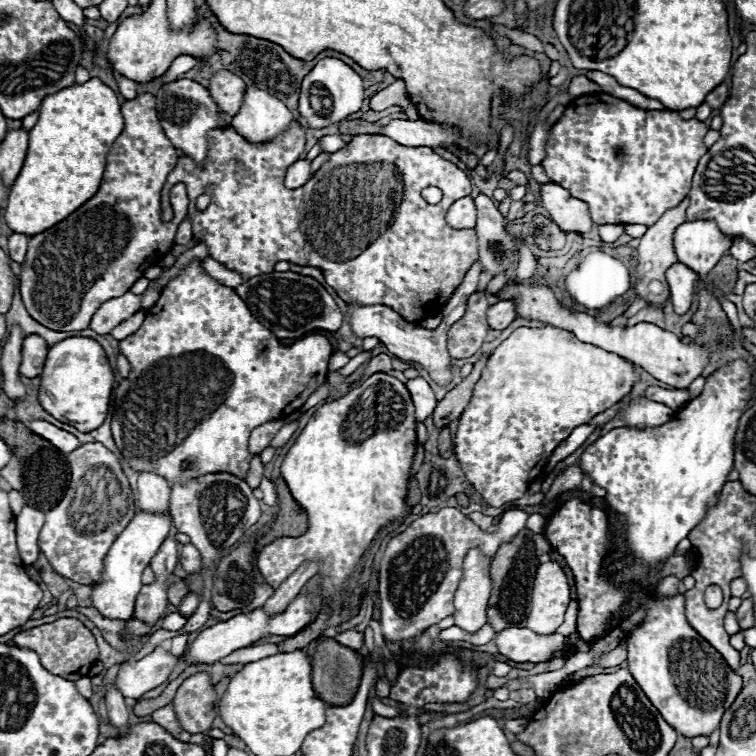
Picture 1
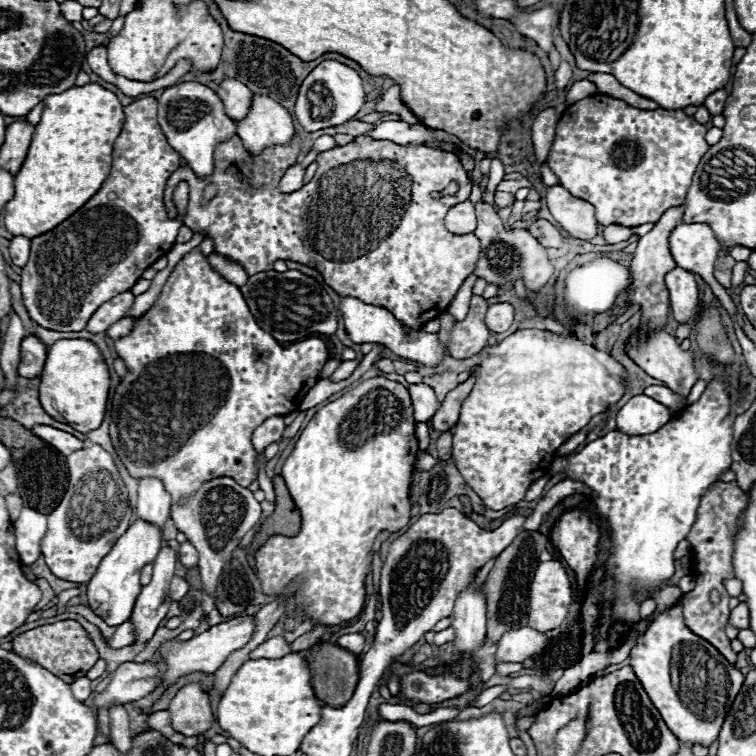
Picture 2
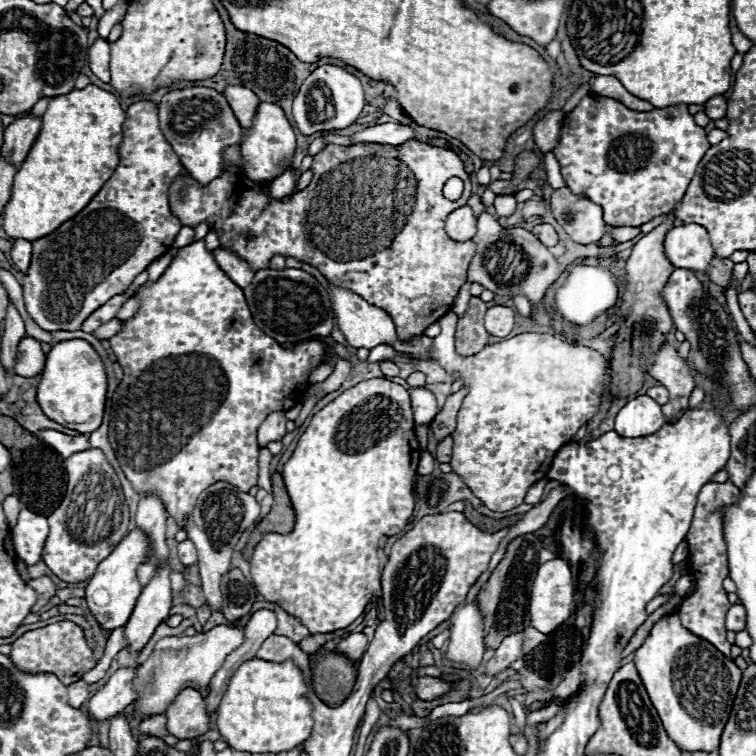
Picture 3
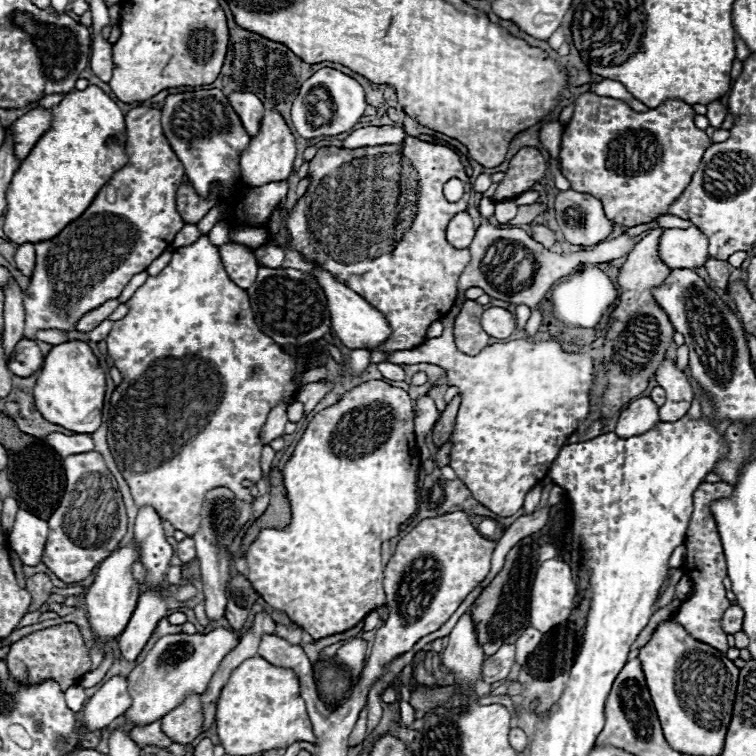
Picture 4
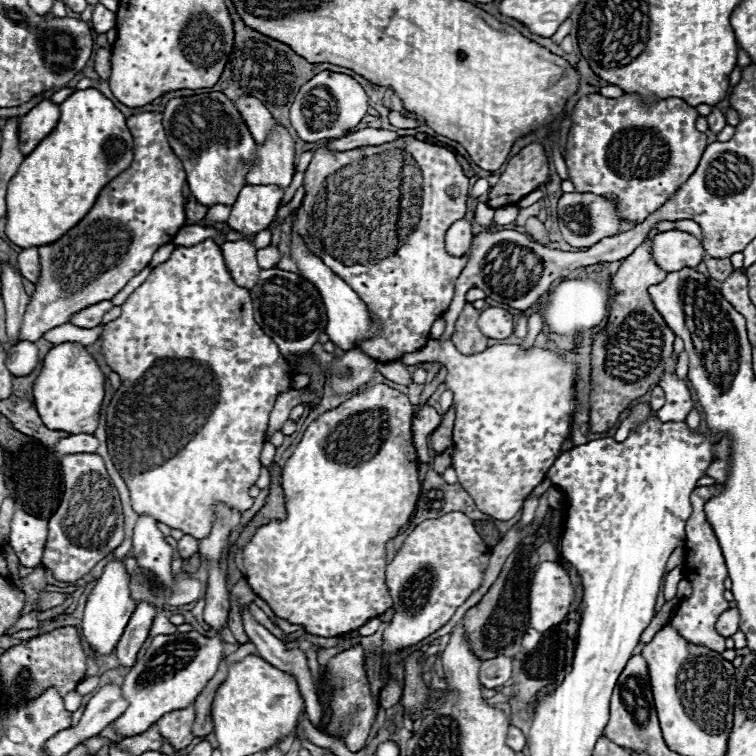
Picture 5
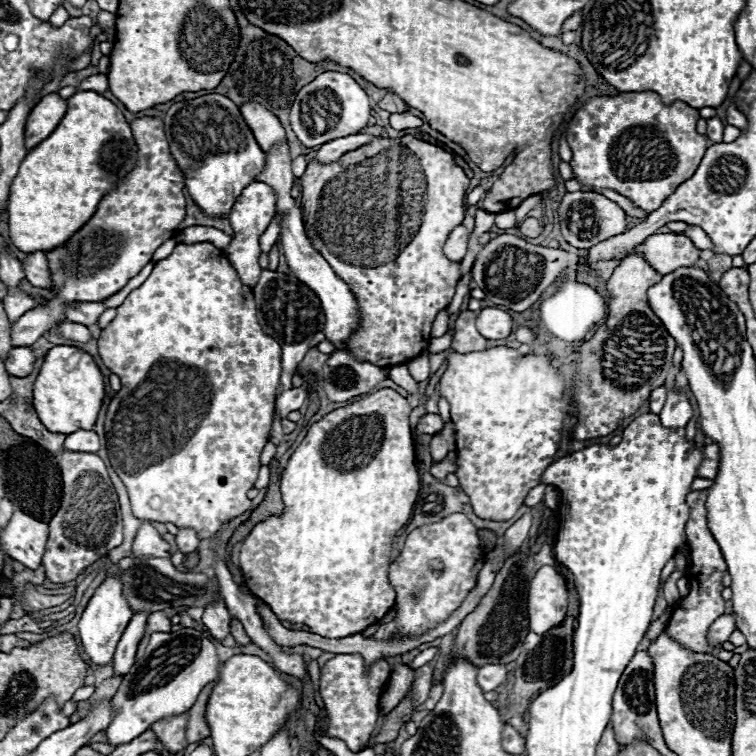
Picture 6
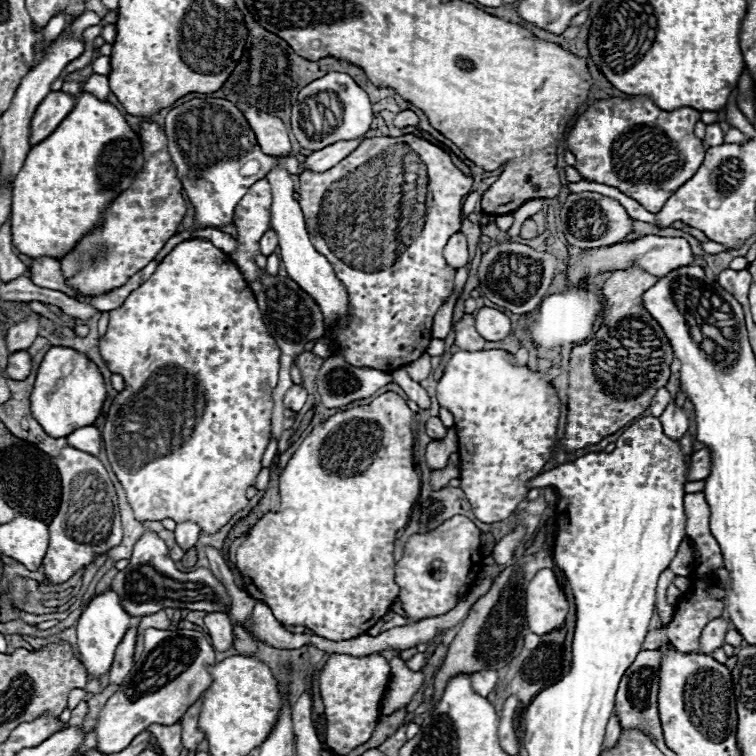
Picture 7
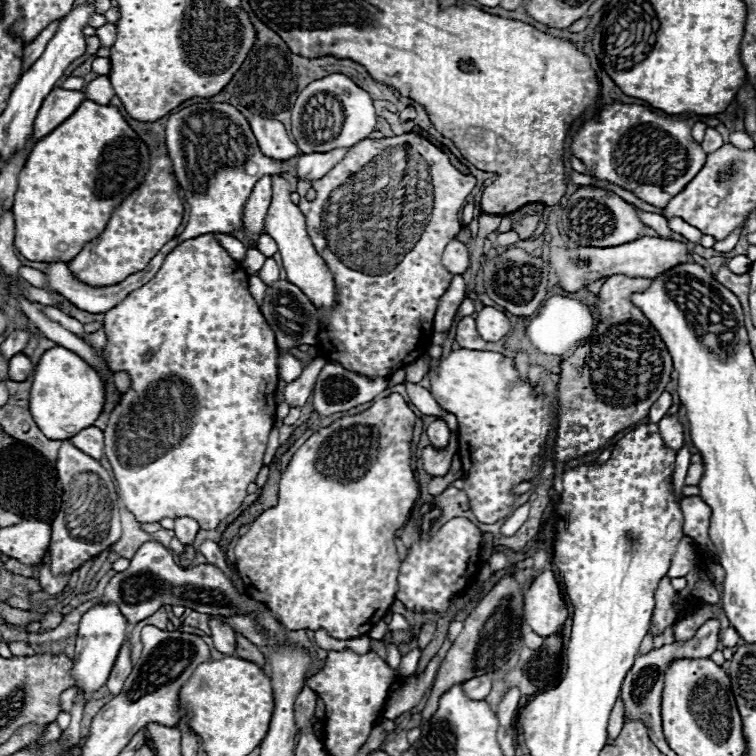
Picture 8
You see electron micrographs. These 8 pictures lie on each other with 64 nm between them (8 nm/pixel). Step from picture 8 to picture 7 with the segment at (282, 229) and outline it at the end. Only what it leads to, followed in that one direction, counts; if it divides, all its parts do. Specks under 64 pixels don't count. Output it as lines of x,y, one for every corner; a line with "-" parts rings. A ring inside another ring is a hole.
274,168
266,180
272,186
272,208
270,208
270,228
278,234
278,246
282,254
282,262
288,270
288,276
306,292
310,294
316,304
320,306
326,322
326,330
330,330
340,318
346,316
348,310
348,294
342,286
342,282
336,278
330,262
314,250
310,236
304,226
304,216
298,206
298,202
292,198
294,192
294,182
290,180
290,174
284,168

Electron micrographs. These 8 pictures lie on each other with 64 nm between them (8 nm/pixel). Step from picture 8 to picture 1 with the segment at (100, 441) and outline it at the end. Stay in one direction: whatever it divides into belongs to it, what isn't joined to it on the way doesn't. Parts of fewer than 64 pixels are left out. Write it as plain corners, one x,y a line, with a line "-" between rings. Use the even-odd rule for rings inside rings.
32,420
32,422
28,424
28,428
30,428
34,434
40,434
44,440
52,442
52,444
54,444
60,452
64,452
64,454
70,454
72,450
76,450
76,446
80,446
80,442
78,442
78,438
76,438
74,434
70,434
70,432
66,432
66,430
60,430
60,428
52,426
52,424
44,422
44,420

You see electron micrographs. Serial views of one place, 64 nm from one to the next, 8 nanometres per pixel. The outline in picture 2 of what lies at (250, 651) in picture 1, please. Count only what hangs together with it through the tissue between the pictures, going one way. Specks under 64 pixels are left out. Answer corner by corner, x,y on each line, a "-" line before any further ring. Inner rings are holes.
280,636
280,638
270,638
264,644
260,644
250,654
250,660
258,660
258,658
282,658
284,654
292,654
292,648
290,648
290,642
286,642

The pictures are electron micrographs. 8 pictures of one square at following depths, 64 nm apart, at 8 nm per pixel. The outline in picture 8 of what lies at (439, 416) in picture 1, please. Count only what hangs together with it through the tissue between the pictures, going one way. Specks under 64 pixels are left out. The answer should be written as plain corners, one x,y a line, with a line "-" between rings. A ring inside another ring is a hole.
452,434
450,444
448,444
448,448
444,452
440,452
440,450
436,450
432,446
426,446
424,452
422,452
426,474
430,474
434,478
442,478
448,472
450,460
452,460
452,456
454,456
456,450
458,450
458,436
456,434

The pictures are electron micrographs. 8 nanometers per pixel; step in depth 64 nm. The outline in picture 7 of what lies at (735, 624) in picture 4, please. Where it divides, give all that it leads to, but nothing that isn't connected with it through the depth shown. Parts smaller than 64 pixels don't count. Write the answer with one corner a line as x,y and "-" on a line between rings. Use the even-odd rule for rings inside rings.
714,618
712,622
708,622
708,626
702,630
700,650
696,654
710,654
716,648
720,648
724,644
724,634
728,628
730,628
730,624
722,618

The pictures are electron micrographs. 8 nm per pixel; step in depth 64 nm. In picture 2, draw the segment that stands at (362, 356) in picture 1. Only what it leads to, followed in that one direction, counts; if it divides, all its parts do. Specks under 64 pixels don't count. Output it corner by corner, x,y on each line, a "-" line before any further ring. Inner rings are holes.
344,360
340,362
340,366
336,368
336,372
330,376
330,382
340,382
340,380
346,380
358,366
358,360

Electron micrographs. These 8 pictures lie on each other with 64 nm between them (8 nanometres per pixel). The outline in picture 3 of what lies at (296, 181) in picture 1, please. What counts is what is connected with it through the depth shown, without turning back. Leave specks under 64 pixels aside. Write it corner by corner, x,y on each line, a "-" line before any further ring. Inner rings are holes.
286,170
282,176
274,178
270,184
268,184
268,196
270,198
286,198
294,186
296,186
296,178
292,174
294,170

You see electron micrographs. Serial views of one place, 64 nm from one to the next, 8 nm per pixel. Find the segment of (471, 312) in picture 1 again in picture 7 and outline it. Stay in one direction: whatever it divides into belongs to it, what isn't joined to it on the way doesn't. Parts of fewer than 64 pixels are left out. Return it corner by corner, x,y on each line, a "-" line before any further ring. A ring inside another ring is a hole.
464,314
460,322
456,322
454,326
456,330
456,346
460,350
486,350
488,348
488,340
484,340
476,328
474,328
474,316
472,314

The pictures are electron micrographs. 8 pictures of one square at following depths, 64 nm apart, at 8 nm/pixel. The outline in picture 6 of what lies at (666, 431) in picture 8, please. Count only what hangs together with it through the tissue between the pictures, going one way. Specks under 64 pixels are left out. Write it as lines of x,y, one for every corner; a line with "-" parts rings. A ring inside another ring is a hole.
676,388
668,390
666,404
664,404
662,412
660,412
662,426
672,428
672,430
686,428
686,424
688,424
690,418
692,418
692,408
690,408
690,402
688,402
686,394
678,392

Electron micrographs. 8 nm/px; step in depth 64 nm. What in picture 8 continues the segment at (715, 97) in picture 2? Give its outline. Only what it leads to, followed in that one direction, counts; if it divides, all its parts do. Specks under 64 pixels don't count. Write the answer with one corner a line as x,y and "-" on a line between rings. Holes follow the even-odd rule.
706,128
706,136
702,140
702,150
706,154
712,154
712,150
718,150
722,144
724,144
722,142
722,136
714,128

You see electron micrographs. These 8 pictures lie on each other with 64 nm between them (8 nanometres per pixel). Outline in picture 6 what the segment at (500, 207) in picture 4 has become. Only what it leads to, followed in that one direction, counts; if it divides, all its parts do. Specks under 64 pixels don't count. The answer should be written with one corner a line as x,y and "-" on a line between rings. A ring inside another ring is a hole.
506,210
506,212
496,214
496,226
498,226
498,228
502,228
502,230
512,228
512,226
514,226
514,222
516,222
516,216
514,216
514,212
512,212
512,210

